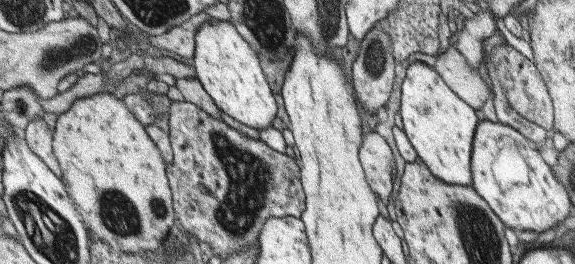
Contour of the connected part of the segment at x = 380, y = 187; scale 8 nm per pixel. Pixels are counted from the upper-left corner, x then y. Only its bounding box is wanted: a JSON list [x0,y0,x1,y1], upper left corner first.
[357,131,395,204]

